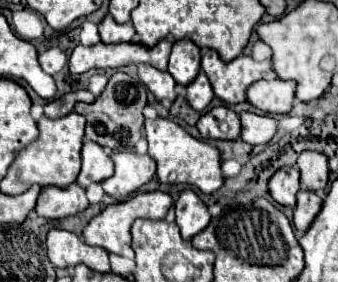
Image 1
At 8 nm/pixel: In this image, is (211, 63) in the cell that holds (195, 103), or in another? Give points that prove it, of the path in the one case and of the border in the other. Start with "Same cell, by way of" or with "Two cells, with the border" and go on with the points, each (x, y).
Two cells, with the border (201, 70), (205, 72), (207, 78), (209, 78), (209, 82), (213, 87), (214, 97)

